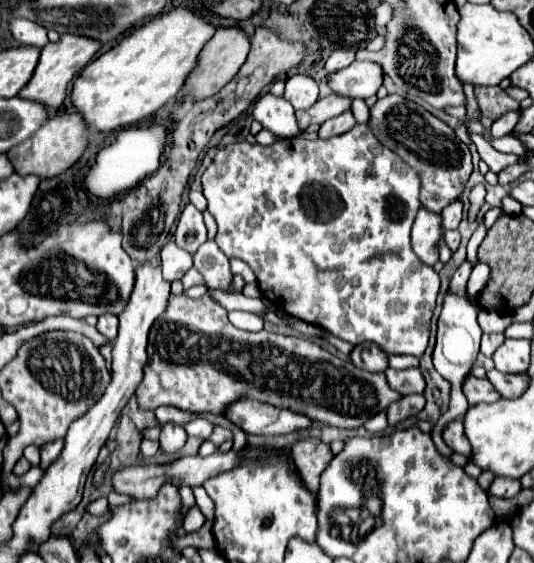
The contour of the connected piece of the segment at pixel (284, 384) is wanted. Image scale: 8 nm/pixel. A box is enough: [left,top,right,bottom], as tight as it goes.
[135,294,401,428]

